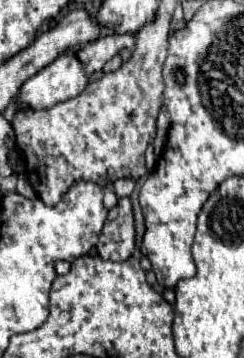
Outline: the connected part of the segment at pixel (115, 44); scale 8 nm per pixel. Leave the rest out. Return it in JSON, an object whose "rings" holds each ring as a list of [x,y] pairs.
{"rings":[[[112,35],[112,37],[100,37],[98,41],[88,43],[76,53],[76,59],[84,65],[84,71],[92,75],[94,71],[100,71],[108,59],[112,59],[120,49],[134,49],[136,37],[134,35]]]}

